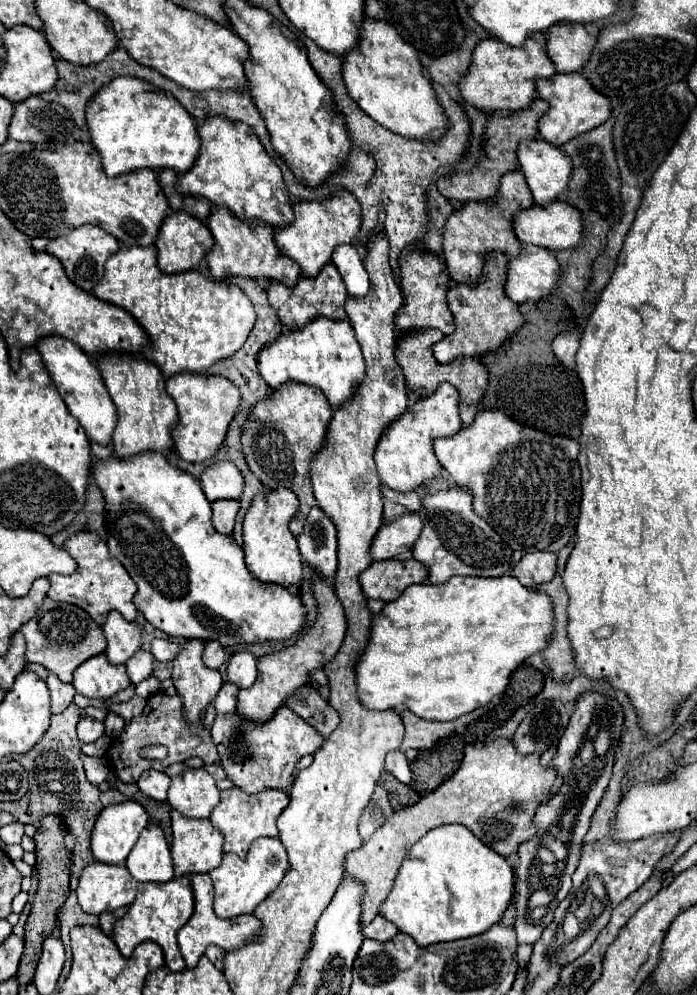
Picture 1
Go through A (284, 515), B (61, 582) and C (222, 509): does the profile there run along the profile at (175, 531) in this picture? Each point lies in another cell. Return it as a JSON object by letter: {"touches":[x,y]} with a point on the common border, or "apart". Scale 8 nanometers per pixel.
{"A":{"touches":[260,580]},"B":{"touches":[126,571]},"C":{"touches":[214,527]}}

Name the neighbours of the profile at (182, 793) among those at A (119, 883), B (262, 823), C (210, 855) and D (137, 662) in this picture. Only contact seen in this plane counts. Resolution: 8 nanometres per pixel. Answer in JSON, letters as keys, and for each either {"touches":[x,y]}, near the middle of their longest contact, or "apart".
{"A":"apart","B":{"touches":[216,806]},"C":{"touches":[188,818]},"D":"apart"}

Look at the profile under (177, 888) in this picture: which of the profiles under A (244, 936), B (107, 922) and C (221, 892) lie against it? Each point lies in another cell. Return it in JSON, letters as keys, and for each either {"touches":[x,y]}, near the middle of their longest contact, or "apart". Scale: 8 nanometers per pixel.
{"A":{"touches":[186,922]},"B":{"touches":[114,926]},"C":"apart"}

